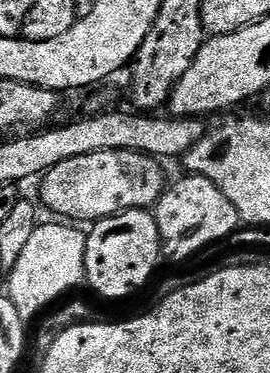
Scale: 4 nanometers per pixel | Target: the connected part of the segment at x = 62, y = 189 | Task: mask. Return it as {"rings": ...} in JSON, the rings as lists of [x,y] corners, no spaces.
{"rings":[[[126,150],[91,152],[91,156],[75,156],[75,160],[63,160],[63,164],[55,164],[55,168],[51,168],[40,179],[40,205],[45,205],[53,213],[50,215],[73,224],[92,224],[103,218],[110,218],[113,214],[121,214],[124,210],[149,210],[156,207],[167,185],[167,177],[165,178],[164,172],[161,171],[161,166],[162,163],[156,158]]]}

